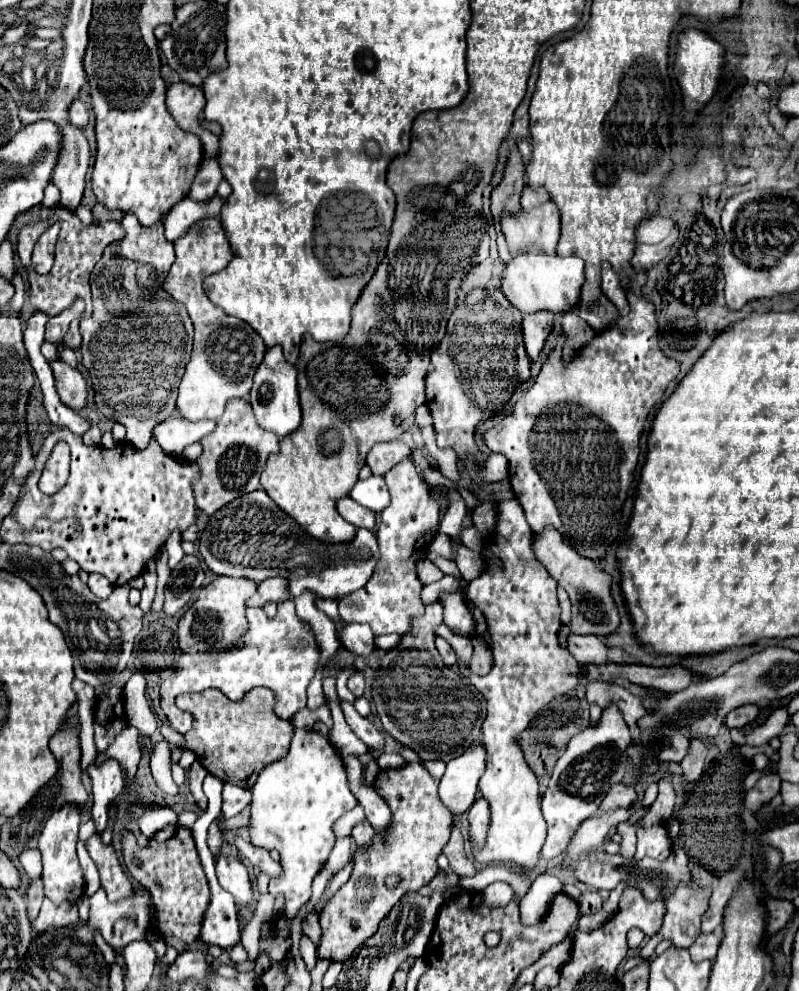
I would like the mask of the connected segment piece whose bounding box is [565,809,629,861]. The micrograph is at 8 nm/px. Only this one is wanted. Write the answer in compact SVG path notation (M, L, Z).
M613 809L613 811L597 813L595 817L583 821L581 827L577 829L577 833L571 837L571 843L569 843L567 855L565 855L567 861L577 861L583 853L595 851L597 847L601 847L603 841L607 839L609 829L627 819L629 819L627 809Z

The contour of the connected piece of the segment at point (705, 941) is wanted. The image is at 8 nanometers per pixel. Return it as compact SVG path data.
M721 929L719 931L713 931L713 933L705 933L705 935L699 935L697 941L689 947L689 953L691 953L691 959L695 963L701 963L705 959L713 961L717 957L717 949L721 945Z

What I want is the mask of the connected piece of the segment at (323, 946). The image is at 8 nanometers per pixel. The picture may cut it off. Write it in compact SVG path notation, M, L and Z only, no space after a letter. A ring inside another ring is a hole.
M405 763L399 769L383 769L375 777L375 787L379 787L379 795L391 809L391 825L387 827L385 835L375 833L369 847L359 847L353 853L353 871L349 881L319 913L319 959L339 963L347 961L347 957L351 957L351 953L375 933L379 921L405 893L425 887L437 875L437 857L449 841L453 827L451 811L443 805L443 801L439 801L439 779L431 777L423 765ZM389 873L397 873L401 877L401 883L395 891L385 887L385 877ZM351 919L357 921L357 929L351 927Z

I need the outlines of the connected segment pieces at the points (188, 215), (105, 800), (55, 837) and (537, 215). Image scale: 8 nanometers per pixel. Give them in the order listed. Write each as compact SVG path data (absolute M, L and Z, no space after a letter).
M185 197L185 201L179 201L179 205L175 205L171 213L167 213L165 223L167 241L177 241L179 237L183 237L183 233L201 217L219 217L221 207L223 207L221 197L215 197L211 203L195 203Z
M105 759L103 763L91 761L87 773L93 783L93 809L91 817L95 823L95 833L103 833L107 827L107 807L117 797L117 793L127 793L123 771L115 759Z
M65 805L57 813L53 813L41 835L39 835L39 851L43 855L43 883L45 883L45 895L55 903L77 903L85 895L85 879L81 865L77 861L77 833L79 833L79 823L81 823L81 811L77 805Z
M547 201L531 211L503 211L501 227L507 237L507 245L513 255L529 245L537 245L545 253L555 253L559 241L559 209L553 201Z

